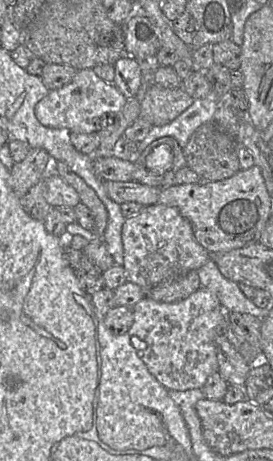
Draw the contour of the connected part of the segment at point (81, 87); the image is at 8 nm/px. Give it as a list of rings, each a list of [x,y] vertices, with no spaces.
[[[91,68],[77,70],[70,83],[49,93],[35,106],[37,120],[45,127],[68,129],[80,133],[97,133],[107,126],[108,114],[117,114],[127,98],[113,83],[98,77]]]

